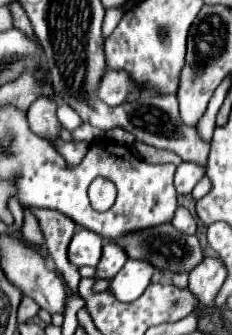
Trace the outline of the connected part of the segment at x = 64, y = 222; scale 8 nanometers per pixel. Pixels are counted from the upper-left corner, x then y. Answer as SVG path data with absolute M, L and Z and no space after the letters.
M32 208L34 216L40 222L40 230L46 238L46 248L56 264L56 270L62 274L66 286L78 294L78 284L80 284L80 274L78 268L74 264L68 262L68 244L76 232L76 224L60 214L60 212L52 212L52 210L36 210Z

